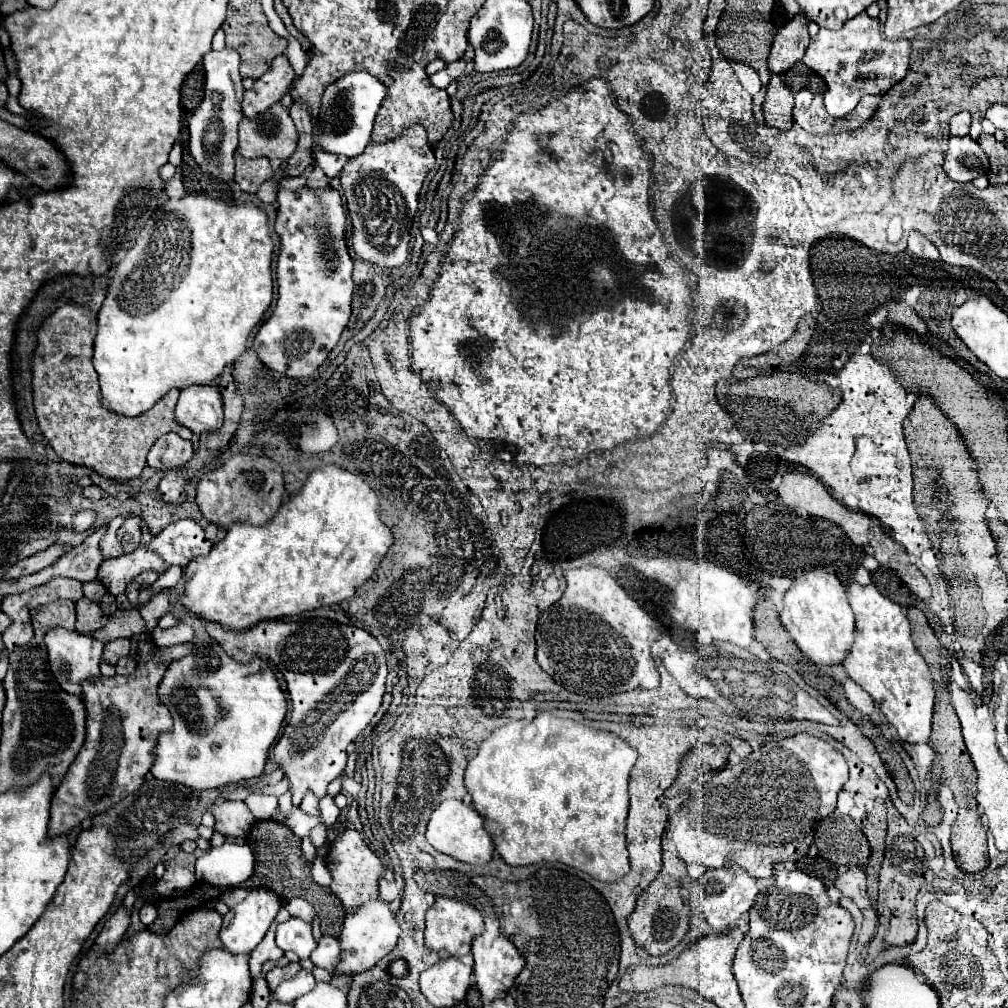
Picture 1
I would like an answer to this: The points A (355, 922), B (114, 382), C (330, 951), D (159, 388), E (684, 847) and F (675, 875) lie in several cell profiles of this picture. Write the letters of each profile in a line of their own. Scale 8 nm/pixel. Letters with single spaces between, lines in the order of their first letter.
A
B D
C
E
F

